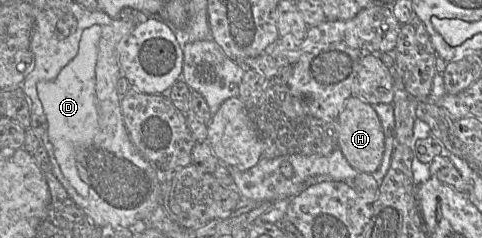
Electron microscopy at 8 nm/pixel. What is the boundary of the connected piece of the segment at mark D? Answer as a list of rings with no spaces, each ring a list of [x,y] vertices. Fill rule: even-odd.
[[[93,25],[81,35],[77,55],[50,80],[38,82],[38,97],[47,120],[47,132],[56,156],[51,161],[54,174],[65,187],[74,202],[84,201],[88,185],[82,180],[77,168],[77,154],[94,138],[98,128],[98,112],[95,95],[95,68],[101,26]]]

